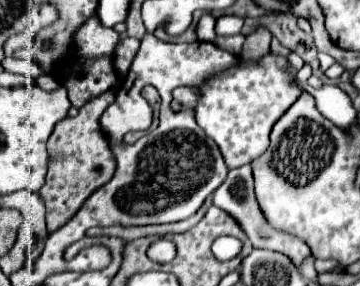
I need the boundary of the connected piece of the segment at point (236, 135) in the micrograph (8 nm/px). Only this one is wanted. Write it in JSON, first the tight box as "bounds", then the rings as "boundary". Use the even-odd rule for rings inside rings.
{"bounds":[171,35,302,169],"boundary":[[[244,35],[216,37],[216,45],[232,53],[238,63],[226,71],[210,75],[200,89],[180,86],[173,90],[171,108],[180,111],[192,107],[196,113],[196,123],[212,137],[230,169],[252,163],[260,157],[268,147],[268,135],[274,123],[290,109],[290,105],[302,95],[302,87],[298,85],[296,71],[288,63],[286,57],[268,53],[260,59],[244,59],[242,45]]]}

